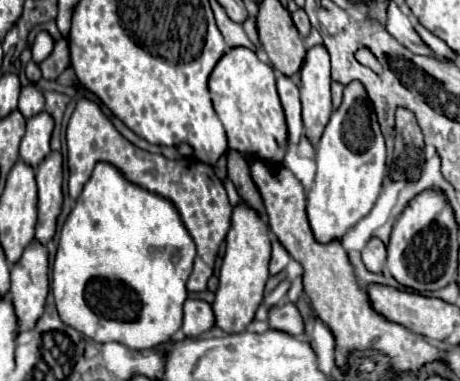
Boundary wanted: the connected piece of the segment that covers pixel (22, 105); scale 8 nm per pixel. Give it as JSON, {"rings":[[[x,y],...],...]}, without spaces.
{"rings":[[[27,85],[27,87],[21,89],[21,95],[19,95],[19,111],[23,113],[25,119],[41,113],[43,111],[43,105],[45,105],[45,99],[43,99],[41,91],[35,85]]]}

